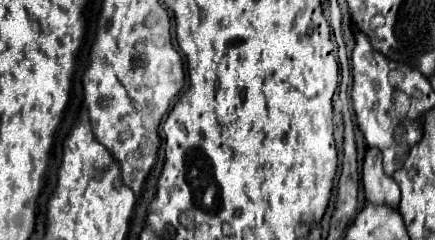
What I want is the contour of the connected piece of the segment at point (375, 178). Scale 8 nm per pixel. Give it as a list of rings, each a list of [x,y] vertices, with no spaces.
[[[370,148],[366,152],[364,168],[362,168],[362,184],[364,184],[364,194],[366,194],[368,202],[398,208],[400,188],[394,182],[394,178],[384,174],[382,154],[378,148]]]

